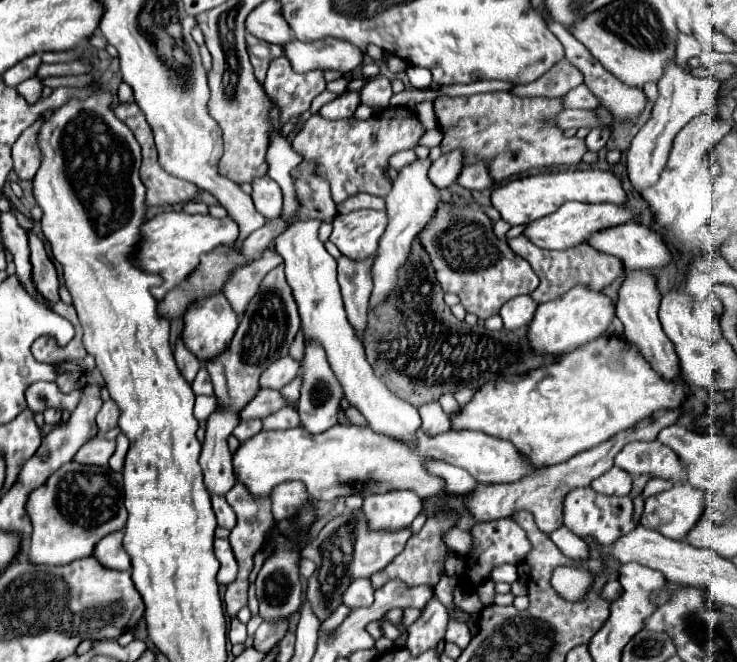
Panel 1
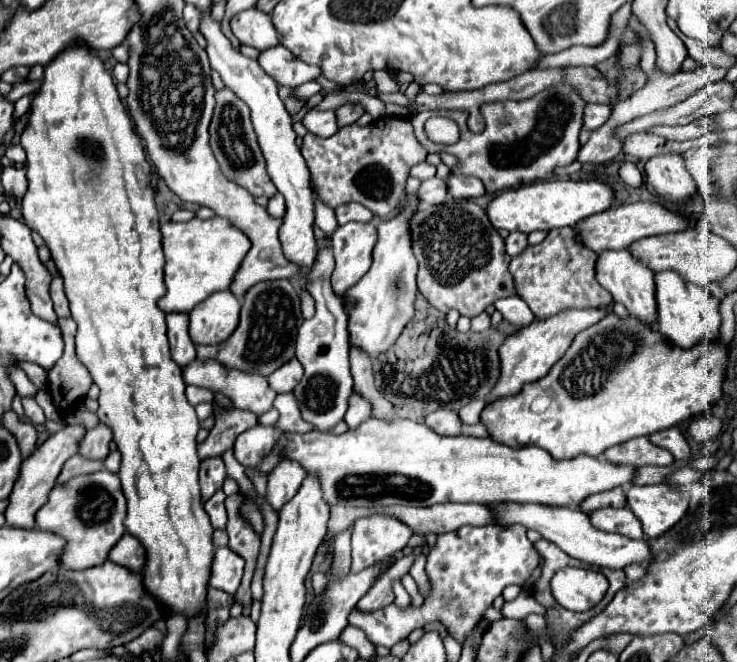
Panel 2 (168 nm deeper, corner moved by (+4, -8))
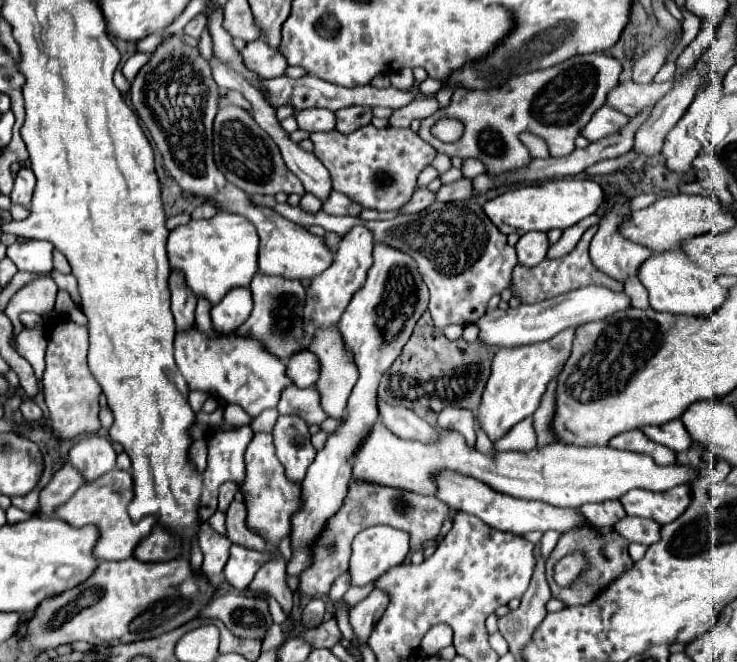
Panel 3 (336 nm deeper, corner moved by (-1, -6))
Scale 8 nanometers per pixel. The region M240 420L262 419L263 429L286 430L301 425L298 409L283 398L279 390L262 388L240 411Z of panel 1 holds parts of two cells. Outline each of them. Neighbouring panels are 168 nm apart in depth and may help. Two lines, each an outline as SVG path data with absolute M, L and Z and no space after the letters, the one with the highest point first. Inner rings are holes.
M262 388L256 393L254 399L246 404L246 407L240 411L240 420L263 419L270 414L288 406L289 402L283 398L279 390Z
M289 404L262 419L263 429L268 431L286 430L301 425L298 409Z

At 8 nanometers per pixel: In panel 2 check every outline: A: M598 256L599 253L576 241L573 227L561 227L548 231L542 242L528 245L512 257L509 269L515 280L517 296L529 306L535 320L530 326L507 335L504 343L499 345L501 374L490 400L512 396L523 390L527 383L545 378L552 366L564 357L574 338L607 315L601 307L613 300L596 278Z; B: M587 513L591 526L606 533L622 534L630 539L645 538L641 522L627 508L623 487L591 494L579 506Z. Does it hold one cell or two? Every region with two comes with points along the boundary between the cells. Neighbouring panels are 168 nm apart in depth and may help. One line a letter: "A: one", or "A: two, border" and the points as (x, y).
A: two, border (600, 308), (568, 308), (558, 311), (554, 315), (535, 319)
B: two, border (626, 507), (604, 506), (592, 509), (587, 513)

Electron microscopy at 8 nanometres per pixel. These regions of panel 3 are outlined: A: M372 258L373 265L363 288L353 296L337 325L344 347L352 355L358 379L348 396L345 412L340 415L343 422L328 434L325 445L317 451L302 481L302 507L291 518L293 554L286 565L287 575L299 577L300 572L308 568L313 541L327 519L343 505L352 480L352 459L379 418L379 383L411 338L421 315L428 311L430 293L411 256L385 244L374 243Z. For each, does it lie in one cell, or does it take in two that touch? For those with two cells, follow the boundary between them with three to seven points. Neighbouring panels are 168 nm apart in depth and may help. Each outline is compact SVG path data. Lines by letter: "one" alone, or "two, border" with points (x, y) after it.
A: one

